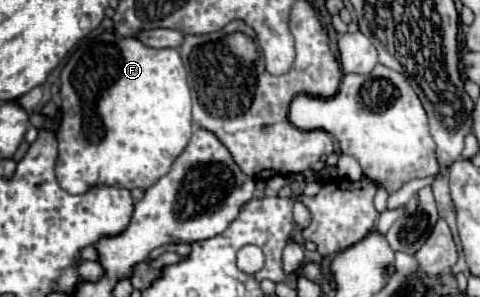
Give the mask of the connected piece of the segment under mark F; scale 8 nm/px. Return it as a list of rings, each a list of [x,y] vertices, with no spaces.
[[[101,32],[97,36],[87,36],[83,38],[75,50],[71,52],[67,64],[61,70],[61,108],[63,108],[63,122],[57,130],[57,142],[59,142],[59,160],[57,160],[57,180],[63,190],[69,194],[81,194],[89,186],[99,186],[99,184],[111,184],[111,186],[125,186],[127,190],[133,188],[143,188],[147,190],[153,186],[161,176],[165,176],[173,164],[173,160],[183,152],[187,146],[191,134],[193,134],[193,124],[191,124],[191,96],[189,96],[189,86],[187,86],[187,72],[181,62],[181,56],[175,48],[163,48],[155,50],[149,48],[135,38],[119,38],[113,32]]]

